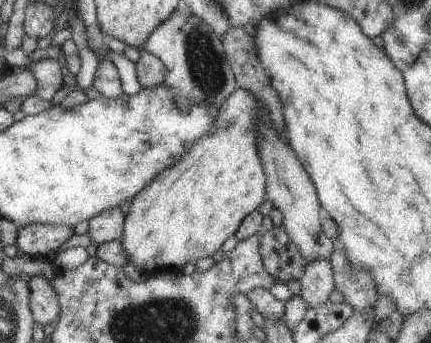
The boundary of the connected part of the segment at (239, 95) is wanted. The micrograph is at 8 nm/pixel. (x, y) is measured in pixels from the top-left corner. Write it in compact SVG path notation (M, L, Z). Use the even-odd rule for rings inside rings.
M237 88L215 110L217 117L211 131L189 145L187 153L175 165L161 171L131 200L120 237L129 263L149 275L161 268L181 270L188 262L211 257L234 235L243 219L266 200L267 175L257 149L257 133L261 125L257 119L261 115L261 107L257 101L251 90Z

